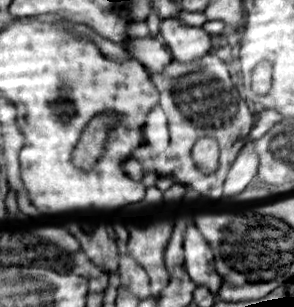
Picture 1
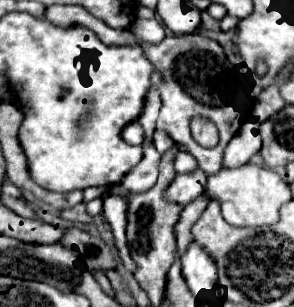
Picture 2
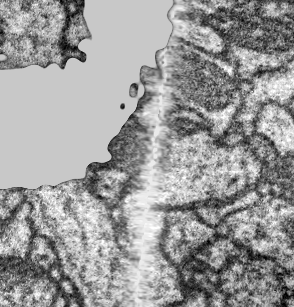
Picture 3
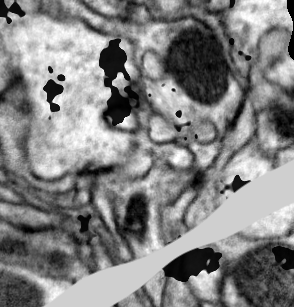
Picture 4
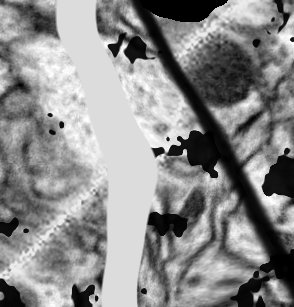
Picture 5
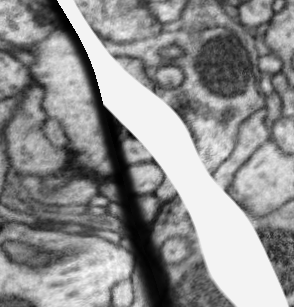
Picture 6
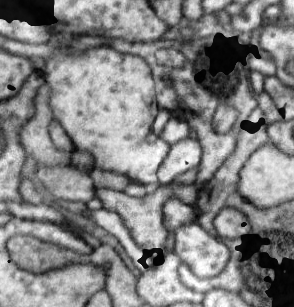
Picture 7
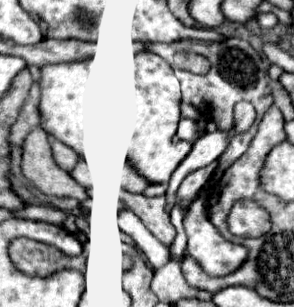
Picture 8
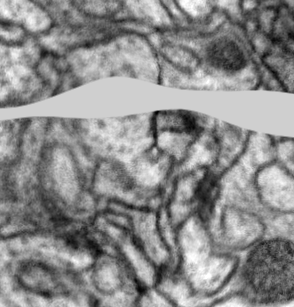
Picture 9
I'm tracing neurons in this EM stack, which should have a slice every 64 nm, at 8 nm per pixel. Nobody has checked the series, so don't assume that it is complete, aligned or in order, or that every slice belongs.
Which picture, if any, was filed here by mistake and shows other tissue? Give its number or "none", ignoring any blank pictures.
3

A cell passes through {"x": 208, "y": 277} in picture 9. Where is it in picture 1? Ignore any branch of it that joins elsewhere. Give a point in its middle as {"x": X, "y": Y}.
{"x": 199, "y": 260}

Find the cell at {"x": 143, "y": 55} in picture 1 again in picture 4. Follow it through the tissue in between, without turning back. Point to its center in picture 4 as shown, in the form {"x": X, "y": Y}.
{"x": 138, "y": 14}

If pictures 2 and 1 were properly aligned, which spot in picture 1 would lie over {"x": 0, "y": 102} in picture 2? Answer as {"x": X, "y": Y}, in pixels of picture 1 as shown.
{"x": 2, "y": 119}

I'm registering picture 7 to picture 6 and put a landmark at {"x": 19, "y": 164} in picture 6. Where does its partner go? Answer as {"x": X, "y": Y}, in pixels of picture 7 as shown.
{"x": 27, "y": 159}

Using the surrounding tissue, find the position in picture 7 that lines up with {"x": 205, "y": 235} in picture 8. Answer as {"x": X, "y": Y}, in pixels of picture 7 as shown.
{"x": 197, "y": 235}

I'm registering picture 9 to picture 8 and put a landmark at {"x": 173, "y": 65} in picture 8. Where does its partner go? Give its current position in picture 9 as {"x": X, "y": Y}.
{"x": 154, "y": 51}

